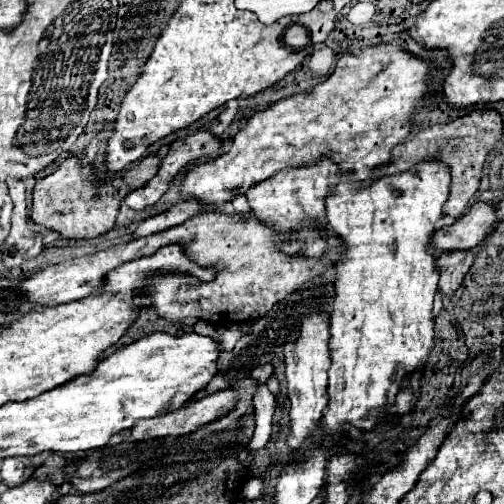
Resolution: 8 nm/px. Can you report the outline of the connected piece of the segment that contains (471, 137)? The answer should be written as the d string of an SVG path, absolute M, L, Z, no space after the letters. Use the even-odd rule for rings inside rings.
M475 109L475 111L469 111L463 117L447 123L447 125L431 125L431 127L419 129L415 133L415 137L411 137L409 141L405 141L403 145L395 145L393 151L391 151L389 167L375 169L373 179L381 177L381 175L389 175L389 173L407 171L419 161L437 157L437 159L445 161L451 167L451 177L453 177L451 193L449 193L449 199L445 203L445 215L459 217L467 211L469 201L475 197L475 193L479 189L479 183L481 183L483 165L485 165L489 153L501 141L501 137L503 137L503 119L501 119L501 115L495 109Z

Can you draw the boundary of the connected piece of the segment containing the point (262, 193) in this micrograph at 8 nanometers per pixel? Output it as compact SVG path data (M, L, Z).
M321 157L315 165L301 165L301 167L285 167L271 175L269 179L255 183L245 193L251 211L265 223L275 225L281 233L297 231L299 235L291 239L291 243L283 243L281 251L285 253L301 253L319 257L325 251L325 239L317 231L317 225L325 225L325 197L337 185L339 167L329 157Z

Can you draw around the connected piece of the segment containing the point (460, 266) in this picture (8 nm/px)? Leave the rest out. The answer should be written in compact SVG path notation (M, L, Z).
M447 251L439 255L437 267L441 269L441 279L439 279L441 293L447 295L455 293L455 289L463 281L463 275L473 265L473 259L475 259L473 251Z

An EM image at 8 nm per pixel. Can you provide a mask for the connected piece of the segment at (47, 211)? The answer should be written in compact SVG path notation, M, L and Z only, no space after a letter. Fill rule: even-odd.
M71 153L53 173L37 179L33 189L33 221L61 233L61 237L67 239L97 237L107 233L115 225L121 199L133 191L133 185L119 185L121 181L117 181L117 187L101 189L101 179L95 179L89 171L91 167L85 163L85 157Z

